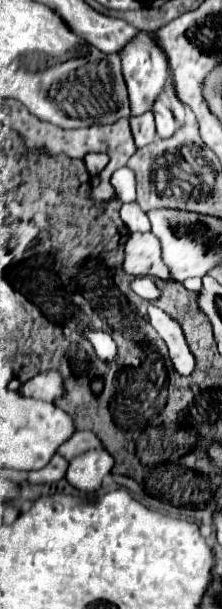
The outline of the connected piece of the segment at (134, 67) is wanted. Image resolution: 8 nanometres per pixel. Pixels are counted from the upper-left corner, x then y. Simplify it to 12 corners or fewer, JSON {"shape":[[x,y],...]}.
{"shape":[[150,33],[120,53],[130,115],[152,109],[168,79]]}

